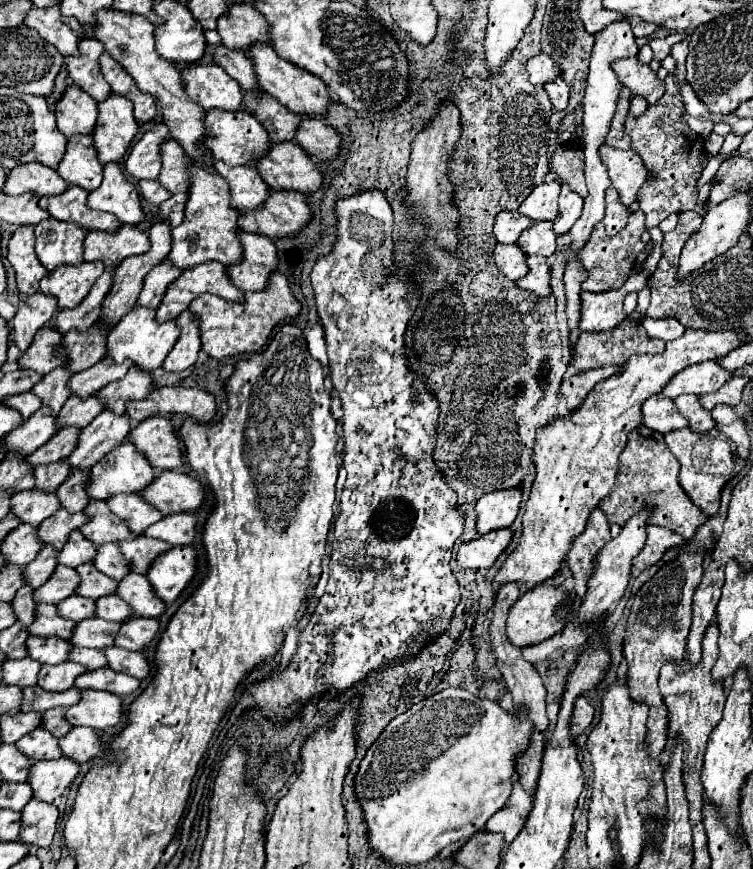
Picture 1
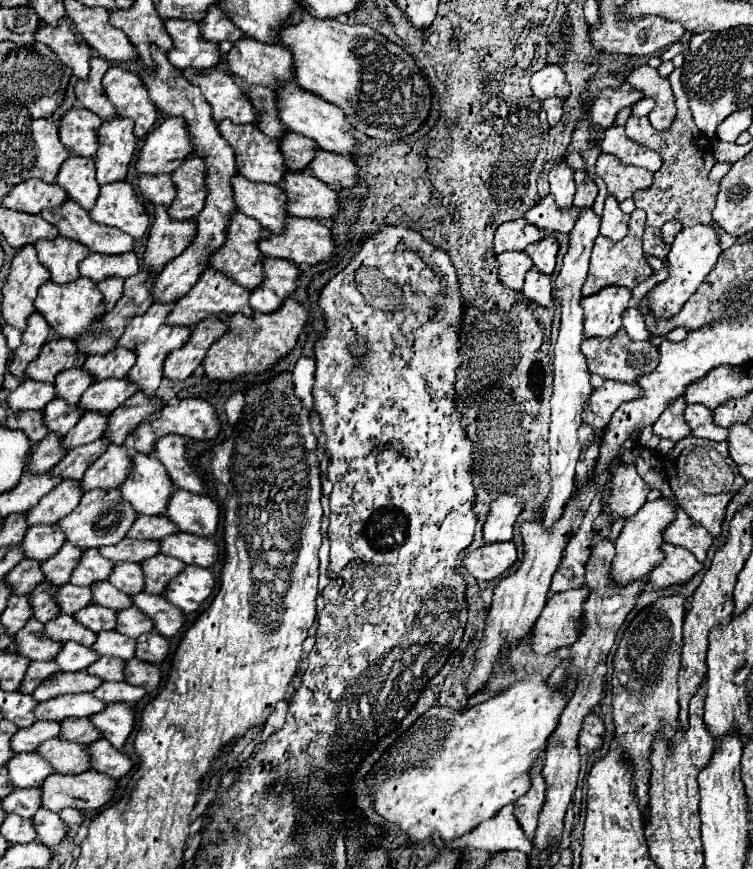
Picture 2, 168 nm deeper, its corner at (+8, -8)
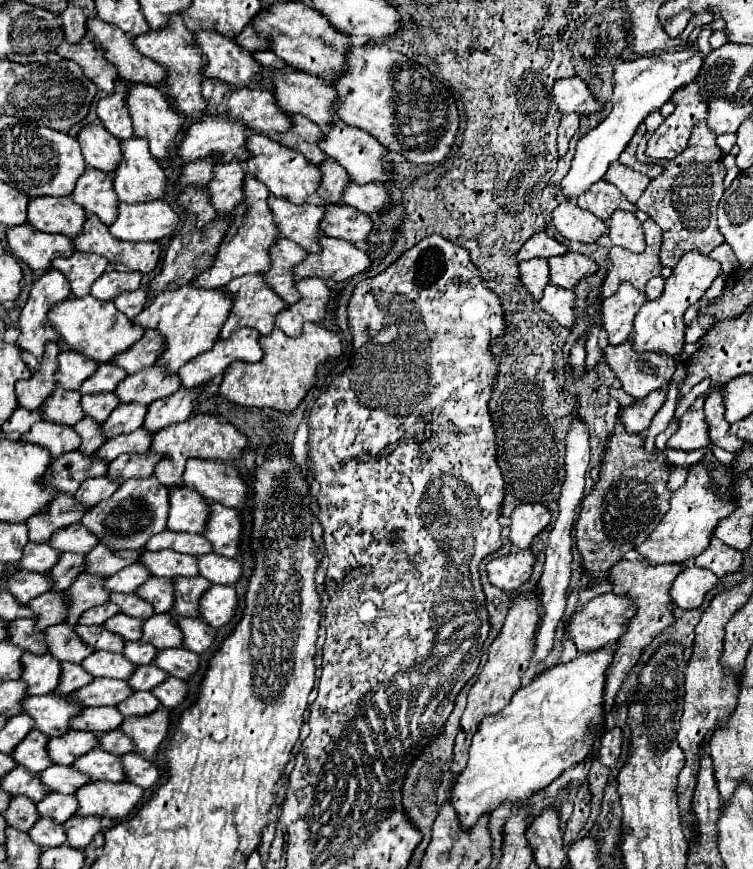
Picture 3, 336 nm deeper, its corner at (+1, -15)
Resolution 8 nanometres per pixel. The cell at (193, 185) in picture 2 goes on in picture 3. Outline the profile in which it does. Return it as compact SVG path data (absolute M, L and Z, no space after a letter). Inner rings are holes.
M234 159L230 163L216 163L216 175L206 185L208 195L212 195L212 207L216 207L216 213L230 213L242 199L242 181L244 181L246 169L240 169L240 163Z

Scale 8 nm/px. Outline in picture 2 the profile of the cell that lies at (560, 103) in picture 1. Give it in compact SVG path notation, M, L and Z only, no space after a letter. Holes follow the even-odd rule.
M553 96L553 98L547 98L543 102L543 108L547 112L547 120L549 120L549 126L555 126L559 120L561 120L561 114L563 114L563 100Z

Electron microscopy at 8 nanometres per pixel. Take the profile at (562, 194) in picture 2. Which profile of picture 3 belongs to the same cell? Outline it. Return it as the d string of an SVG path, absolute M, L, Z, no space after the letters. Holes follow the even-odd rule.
M696 47L658 53L652 57L640 57L634 61L622 61L614 57L614 75L612 75L614 89L610 99L612 109L594 129L590 129L582 139L578 139L572 167L560 181L560 191L568 201L576 201L584 191L588 191L592 183L604 177L608 165L616 161L620 153L626 149L628 141L632 139L642 119L646 119L648 113L660 109L678 87L688 85L690 81L696 79L702 59L704 57L700 51L696 51Z

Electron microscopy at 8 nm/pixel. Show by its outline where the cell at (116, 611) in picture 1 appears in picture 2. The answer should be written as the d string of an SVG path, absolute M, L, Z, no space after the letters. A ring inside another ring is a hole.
M127 608L121 610L117 614L117 632L131 636L131 638L139 638L141 634L147 634L153 630L153 622L149 620L149 616L145 616L139 608Z

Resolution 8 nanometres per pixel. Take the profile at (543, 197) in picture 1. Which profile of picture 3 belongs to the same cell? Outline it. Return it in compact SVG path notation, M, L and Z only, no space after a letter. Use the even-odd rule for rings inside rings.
M560 203L552 211L552 227L568 241L596 243L608 231L606 223L594 213L580 209L576 203Z

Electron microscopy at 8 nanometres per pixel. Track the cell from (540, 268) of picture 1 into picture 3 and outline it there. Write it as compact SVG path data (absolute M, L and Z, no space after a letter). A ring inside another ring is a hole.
M546 285L544 287L544 297L540 299L540 307L550 313L562 327L570 327L574 323L574 293L562 287Z

